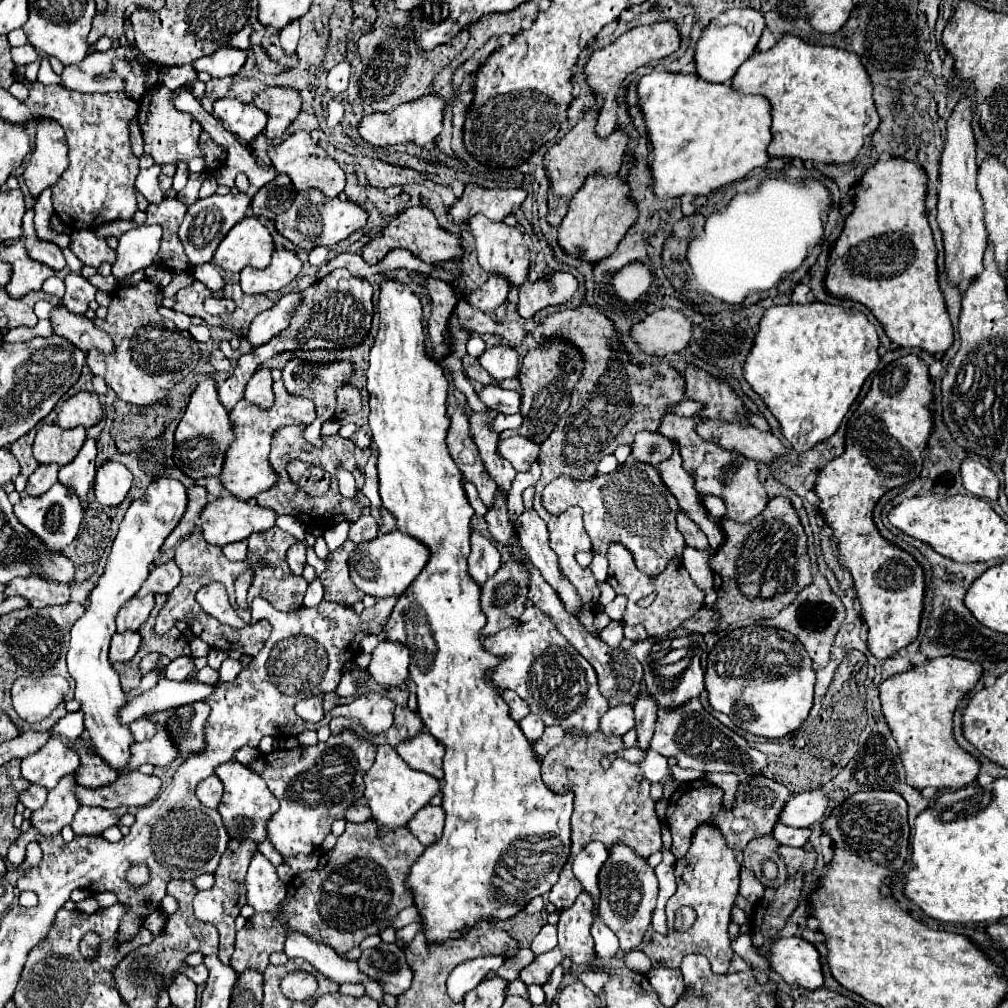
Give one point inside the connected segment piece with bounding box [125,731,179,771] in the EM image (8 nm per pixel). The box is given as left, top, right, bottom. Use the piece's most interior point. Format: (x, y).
(159, 750)

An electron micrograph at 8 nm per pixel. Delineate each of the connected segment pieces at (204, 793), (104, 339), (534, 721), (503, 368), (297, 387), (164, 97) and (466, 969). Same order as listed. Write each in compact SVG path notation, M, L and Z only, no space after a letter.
M211 775L211 777L203 779L203 781L197 785L195 795L197 795L197 799L201 799L201 803L203 803L205 807L215 809L215 807L219 805L219 801L221 801L221 791L223 791L221 781L219 781L215 775Z
M55 307L49 315L49 321L55 333L69 339L83 353L87 353L89 349L99 349L105 353L115 351L113 339L105 331L97 329L95 323L85 315L75 315L67 307Z
M529 713L527 717L523 717L517 725L519 725L519 729L523 731L523 735L525 735L529 741L539 739L539 737L543 735L543 729L545 729L545 725L541 723L541 719L537 719L537 715L533 715L533 713Z
M499 345L499 347L487 347L479 357L479 365L491 375L495 381L511 379L519 371L519 355L513 347Z
M301 359L287 361L283 369L285 389L291 395L307 397L315 401L317 417L321 421L333 419L337 405L337 389L347 385L347 379L353 375L351 361L341 363L305 363Z
M157 83L145 91L139 99L139 127L143 135L143 151L151 155L157 165L189 161L193 157L201 157L201 149L197 149L197 135L201 133L201 125L191 119L189 113L177 111L171 105L171 93L165 85Z
M499 955L491 957L479 957L465 961L453 969L453 973L447 979L447 993L453 1001L463 1001L465 993L473 989L489 971L497 971L503 965L503 959Z

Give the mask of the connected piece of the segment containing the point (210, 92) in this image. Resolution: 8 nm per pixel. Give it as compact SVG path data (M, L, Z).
M225 77L225 79L211 79L205 83L205 97L203 97L203 107L205 111L211 111L211 103L225 97L227 91L229 91L229 85L231 85L231 77Z

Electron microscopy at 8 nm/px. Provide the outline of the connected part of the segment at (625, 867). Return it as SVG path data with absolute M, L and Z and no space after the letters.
M619 843L613 847L609 859L605 861L605 867L601 869L601 903L599 903L599 915L605 921L605 925L619 937L621 949L631 951L635 949L643 937L647 927L651 925L651 913L655 909L657 901L657 877L653 869L647 865L645 859L637 859L629 847Z

